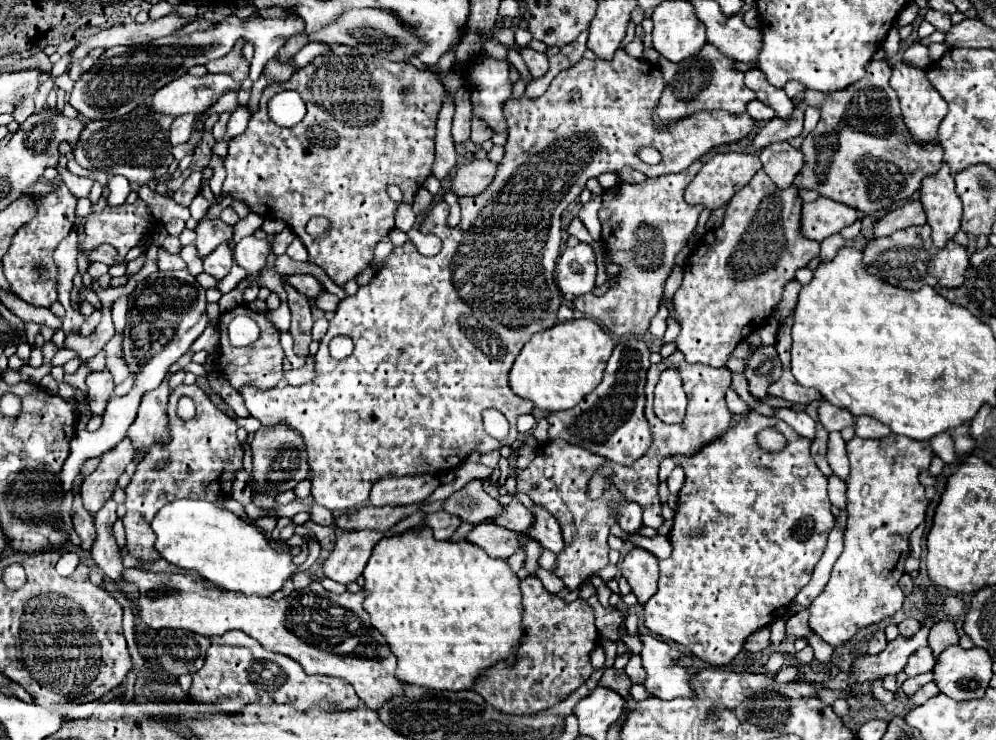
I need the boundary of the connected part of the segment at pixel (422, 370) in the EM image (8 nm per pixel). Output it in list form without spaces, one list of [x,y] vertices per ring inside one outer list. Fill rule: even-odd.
[[[616,50],[612,60],[586,60],[582,58],[580,62],[576,62],[574,66],[562,70],[552,84],[548,86],[548,90],[540,96],[540,98],[528,98],[526,94],[522,94],[520,98],[508,98],[508,102],[504,102],[504,116],[506,116],[506,124],[508,124],[508,142],[506,142],[506,154],[504,160],[498,166],[496,178],[494,182],[480,194],[474,198],[460,198],[460,206],[462,206],[462,220],[458,226],[448,226],[446,218],[448,218],[448,210],[446,210],[446,202],[438,202],[428,216],[422,222],[422,234],[434,234],[442,240],[442,250],[436,256],[422,256],[418,252],[418,248],[414,246],[414,242],[406,242],[402,248],[394,248],[392,258],[386,262],[386,266],[372,278],[372,282],[368,286],[360,286],[358,292],[354,296],[348,296],[340,302],[336,316],[330,320],[330,328],[324,334],[324,338],[320,340],[320,350],[316,354],[316,378],[314,382],[308,382],[304,386],[284,386],[284,388],[270,388],[260,392],[260,388],[244,384],[244,388],[238,388],[240,396],[244,398],[244,404],[250,412],[250,416],[258,418],[264,426],[276,426],[278,422],[286,422],[290,428],[298,430],[306,442],[306,452],[308,452],[308,464],[310,464],[310,480],[312,480],[312,494],[316,504],[328,508],[328,510],[352,510],[352,508],[362,508],[364,504],[368,504],[368,494],[370,488],[374,486],[376,480],[380,480],[380,476],[416,476],[422,474],[426,470],[452,470],[458,468],[462,464],[462,460],[468,456],[468,452],[492,452],[492,450],[500,450],[502,446],[512,446],[512,442],[518,438],[518,430],[516,430],[516,418],[520,414],[530,414],[534,404],[518,398],[514,392],[510,392],[508,388],[508,372],[518,356],[518,352],[522,350],[522,346],[540,330],[550,328],[556,324],[556,312],[560,306],[560,292],[556,288],[556,280],[554,280],[554,270],[556,270],[556,258],[560,254],[560,216],[564,212],[564,208],[574,202],[580,192],[586,188],[586,182],[590,178],[598,178],[600,174],[606,172],[620,172],[622,166],[630,166],[634,170],[640,170],[646,176],[662,176],[662,174],[672,174],[672,172],[684,172],[696,158],[702,158],[710,148],[720,146],[720,144],[728,144],[728,142],[736,142],[740,138],[744,138],[752,128],[754,128],[754,120],[748,114],[740,114],[740,116],[732,116],[730,112],[724,110],[712,110],[712,112],[696,112],[692,116],[686,116],[684,120],[672,120],[672,124],[664,124],[664,126],[656,126],[652,112],[656,110],[656,104],[660,100],[664,92],[664,78],[662,72],[656,64],[646,62],[646,60],[638,60],[628,56],[624,50]],[[640,148],[656,148],[662,154],[662,162],[656,166],[644,164],[638,156]],[[338,336],[350,336],[354,340],[354,352],[344,358],[344,360],[334,360],[328,356],[328,342]],[[488,408],[496,408],[500,410],[508,422],[510,422],[510,434],[504,440],[494,440],[490,436],[486,436],[484,428],[482,428],[482,412]]]

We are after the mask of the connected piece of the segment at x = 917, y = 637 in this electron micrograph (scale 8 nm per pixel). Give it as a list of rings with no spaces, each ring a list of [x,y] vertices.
[[[924,620],[922,628],[914,636],[896,638],[888,642],[886,650],[876,656],[868,656],[868,654],[856,656],[850,668],[854,680],[858,684],[864,684],[864,682],[874,682],[878,678],[884,678],[884,676],[896,676],[898,672],[902,672],[908,662],[908,656],[916,652],[918,648],[928,646],[928,630],[932,628],[932,624],[934,620]]]

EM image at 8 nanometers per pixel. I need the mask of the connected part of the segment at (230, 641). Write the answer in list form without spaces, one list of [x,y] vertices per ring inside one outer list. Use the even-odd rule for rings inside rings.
[[[226,632],[224,636],[212,636],[210,648],[206,652],[204,666],[194,674],[188,696],[192,700],[212,702],[220,712],[236,714],[242,712],[242,706],[248,702],[290,702],[296,710],[308,708],[328,708],[328,704],[338,704],[338,710],[352,710],[358,706],[354,688],[330,676],[310,676],[306,674],[296,660],[280,656],[276,652],[264,650],[262,644],[256,644],[244,632]]]

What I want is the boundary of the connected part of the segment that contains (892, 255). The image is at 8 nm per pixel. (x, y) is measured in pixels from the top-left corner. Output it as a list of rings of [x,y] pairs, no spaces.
[[[912,226],[900,232],[894,232],[884,238],[874,238],[864,248],[864,262],[868,264],[868,272],[908,290],[920,290],[924,284],[928,286],[942,286],[942,288],[956,288],[964,282],[964,272],[970,264],[968,248],[948,242],[944,248],[936,248],[930,238],[930,228],[926,226]]]

